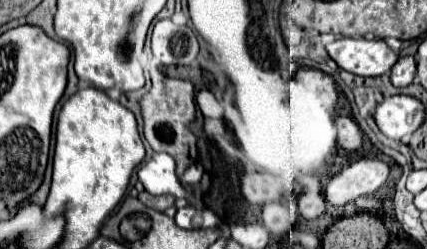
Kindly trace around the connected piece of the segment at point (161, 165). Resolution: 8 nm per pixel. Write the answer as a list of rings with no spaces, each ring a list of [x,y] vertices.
[[[155,152],[151,160],[143,162],[137,170],[137,178],[153,196],[171,194],[175,198],[187,198],[187,190],[175,174],[175,160],[165,152]]]

